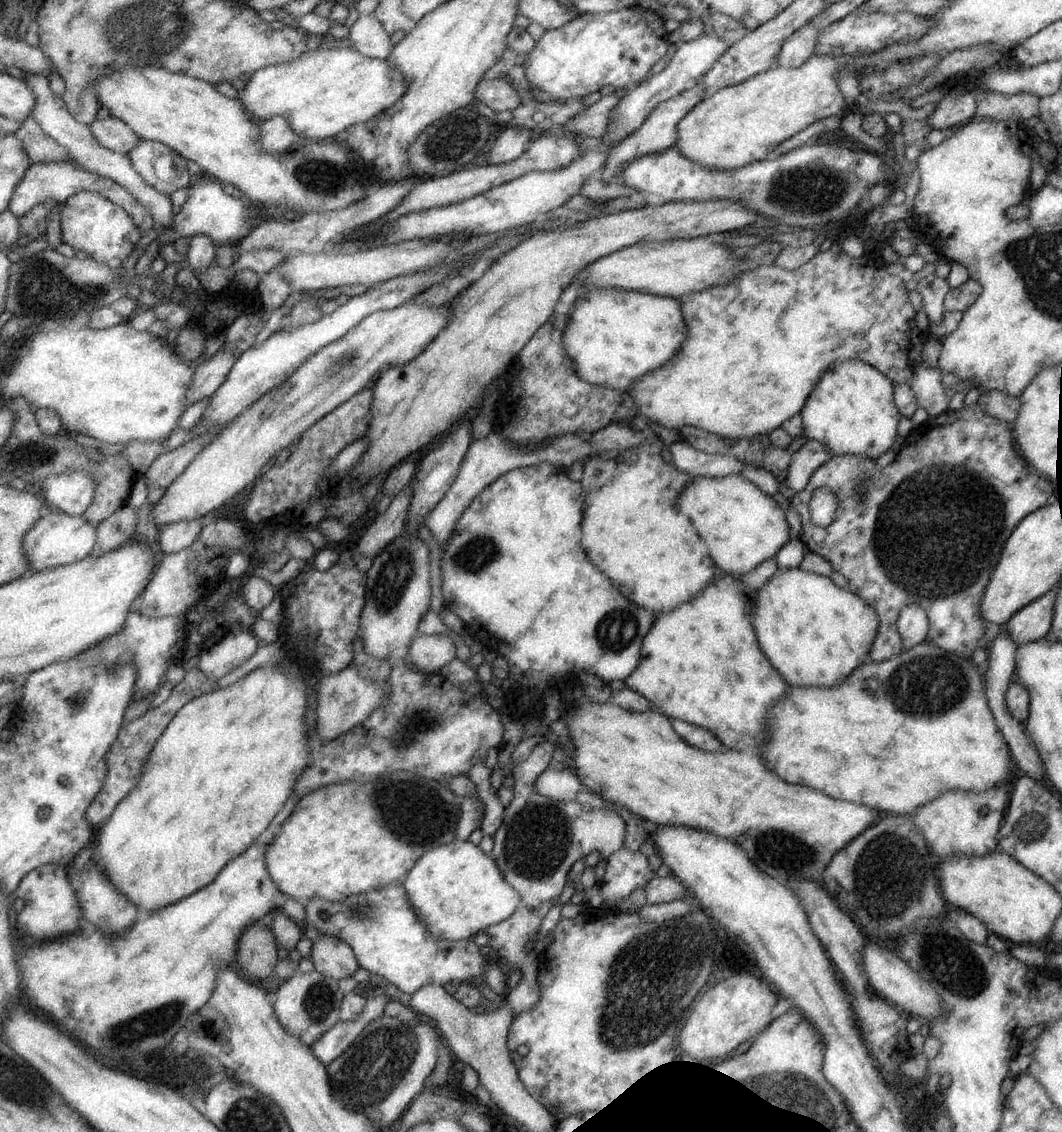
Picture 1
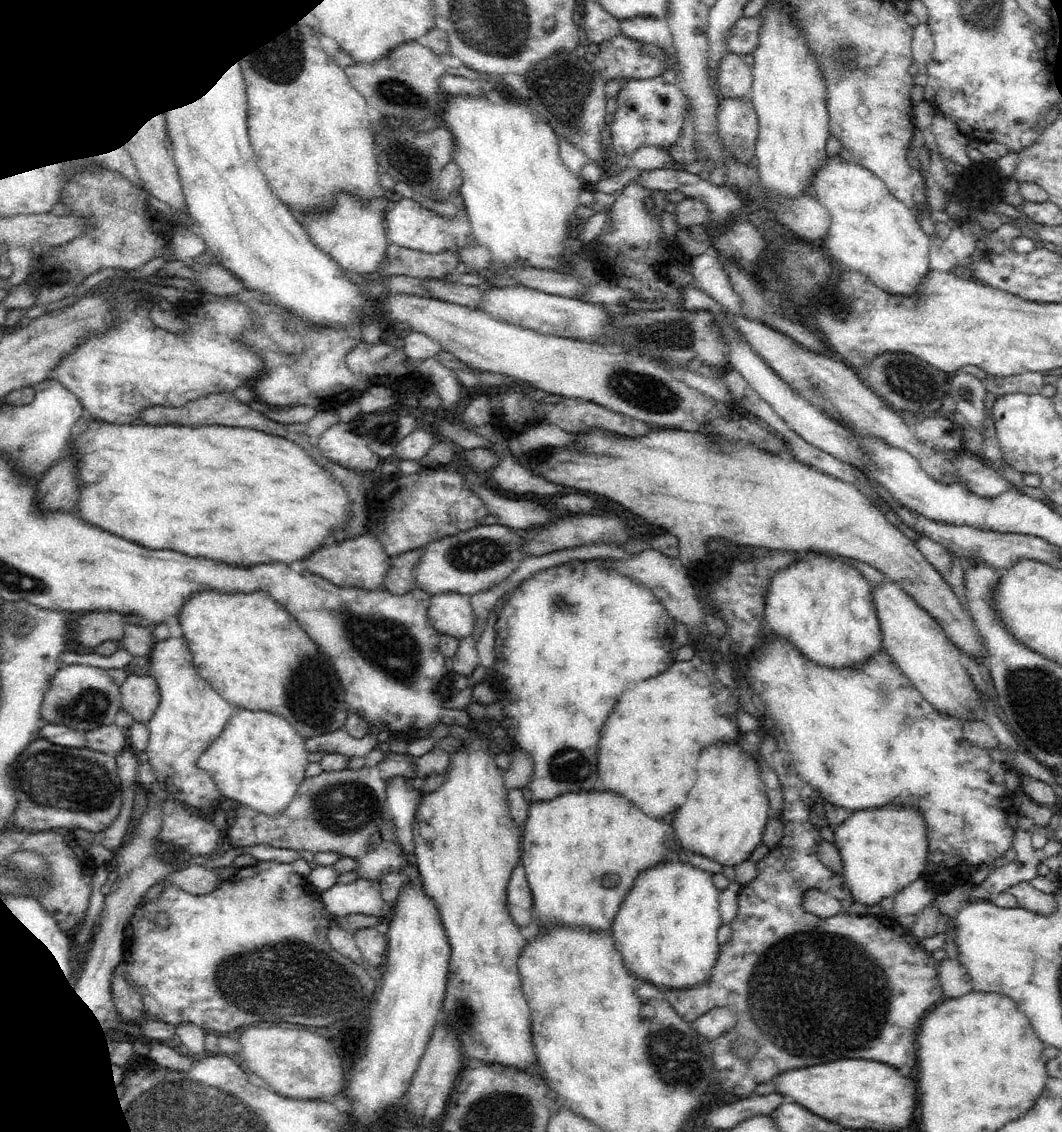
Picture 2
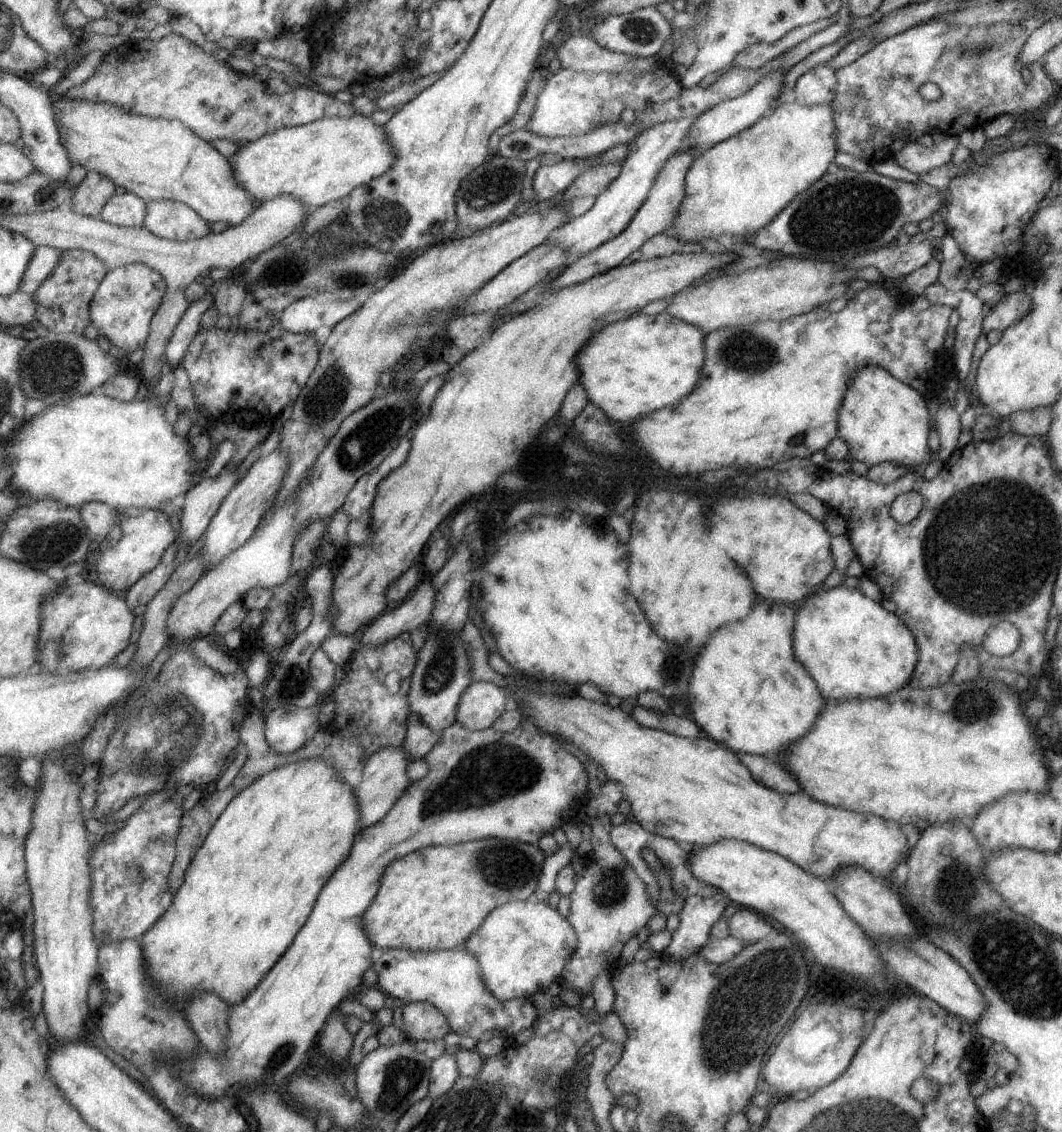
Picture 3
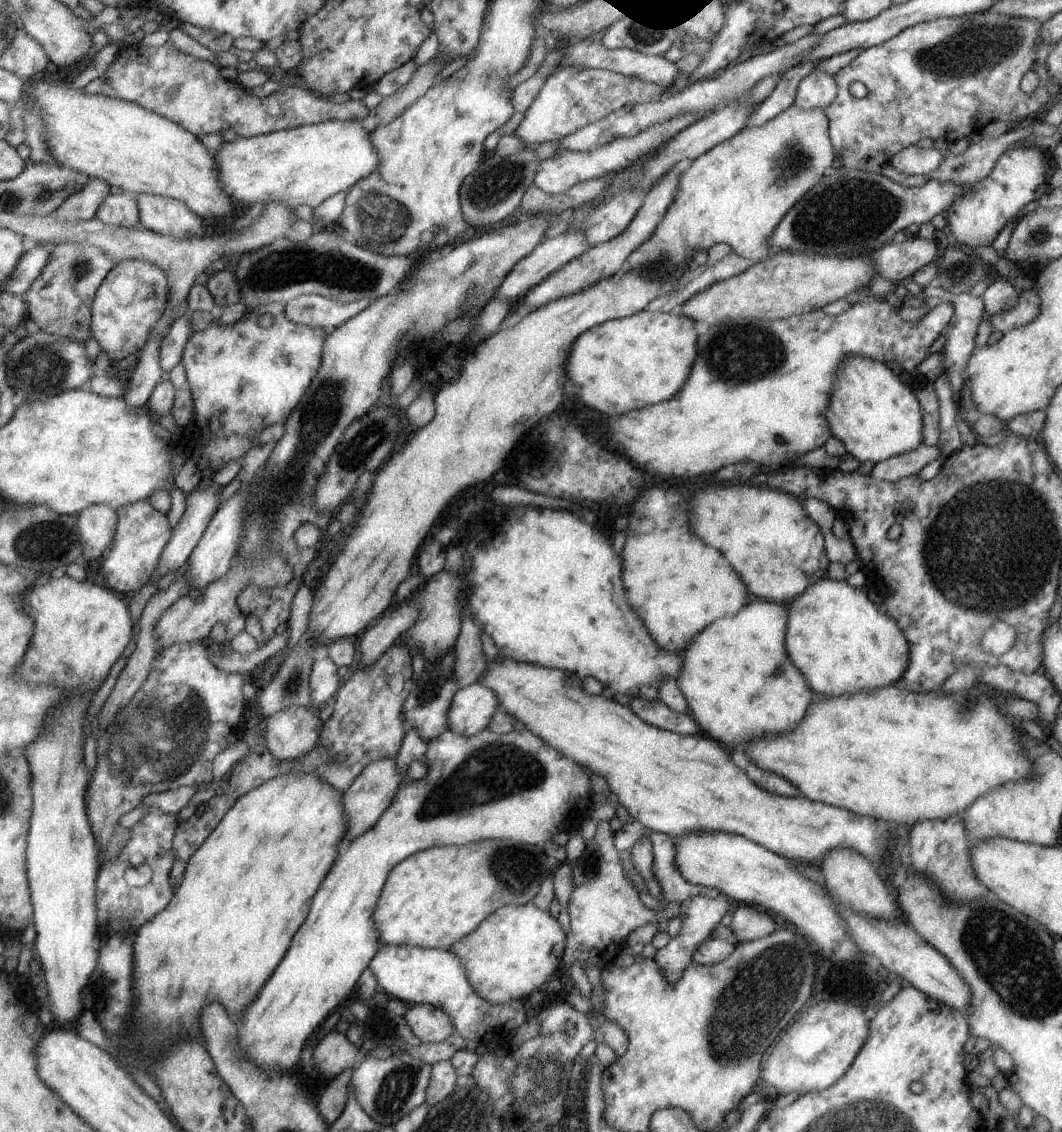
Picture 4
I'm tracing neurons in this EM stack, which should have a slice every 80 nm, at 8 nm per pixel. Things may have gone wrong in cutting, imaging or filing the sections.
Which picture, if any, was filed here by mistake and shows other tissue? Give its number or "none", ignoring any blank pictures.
none

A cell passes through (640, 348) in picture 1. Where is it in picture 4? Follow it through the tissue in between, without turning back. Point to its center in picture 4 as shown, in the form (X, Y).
(629, 363)

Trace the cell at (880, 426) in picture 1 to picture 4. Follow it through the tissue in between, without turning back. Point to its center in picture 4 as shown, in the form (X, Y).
(877, 417)

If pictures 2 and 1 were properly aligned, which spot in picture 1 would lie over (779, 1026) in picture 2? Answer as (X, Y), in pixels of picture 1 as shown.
(946, 579)

